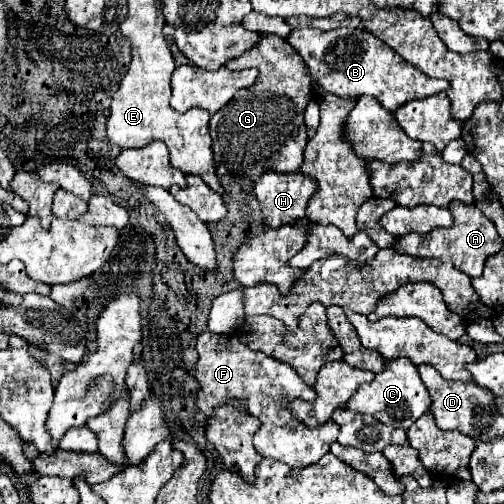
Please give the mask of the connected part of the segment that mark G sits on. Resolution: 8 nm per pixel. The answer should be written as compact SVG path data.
M262 34L262 40L258 46L250 48L250 52L244 52L242 56L230 60L226 64L228 68L250 68L256 66L260 70L256 82L252 88L236 92L236 96L218 112L210 118L210 134L212 134L212 146L214 146L214 156L216 156L216 168L218 176L232 174L234 178L250 178L256 182L266 170L276 170L276 172L296 172L302 166L302 154L304 146L308 142L308 130L304 124L304 110L308 102L312 100L312 84L310 84L310 72L304 64L304 60L294 52L294 48L284 40L274 34Z

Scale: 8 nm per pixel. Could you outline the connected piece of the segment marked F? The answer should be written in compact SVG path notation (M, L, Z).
M204 330L198 336L196 350L200 356L196 364L196 378L202 386L196 404L206 416L214 416L214 410L218 406L224 406L230 398L244 400L248 412L252 416L258 416L261 421L261 426L253 437L256 450L264 458L286 462L292 468L314 464L330 452L330 444L336 442L338 436L338 426L334 424L334 420L328 420L318 428L310 428L304 422L298 422L290 414L290 410L286 410L286 404L294 398L316 400L316 390L308 386L292 366L262 352L250 350L244 340L232 334L214 334Z

